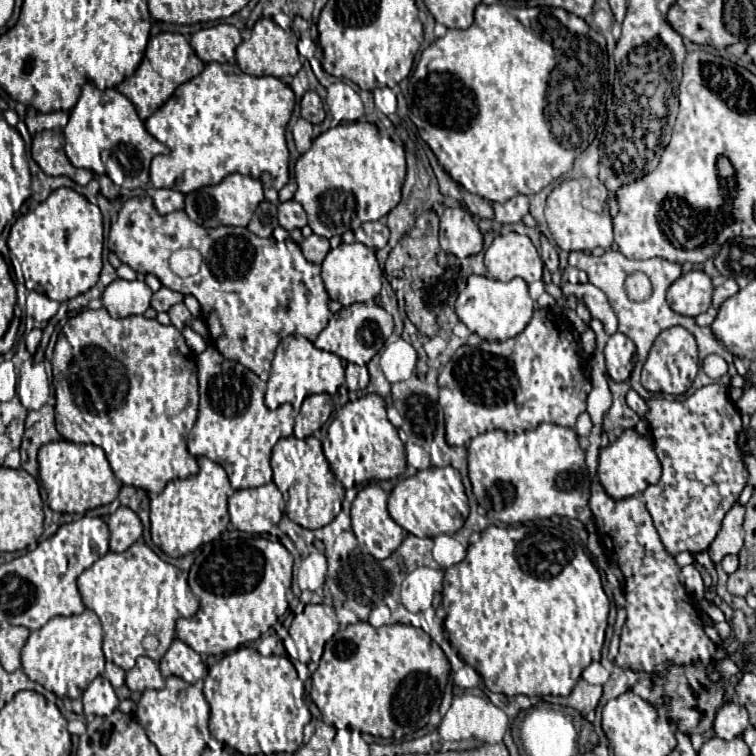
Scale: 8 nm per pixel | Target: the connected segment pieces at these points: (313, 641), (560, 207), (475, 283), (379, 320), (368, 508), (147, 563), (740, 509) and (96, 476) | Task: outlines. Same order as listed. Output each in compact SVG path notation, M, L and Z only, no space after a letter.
M306 605L302 613L294 617L289 635L283 640L289 658L302 663L318 663L324 643L338 631L336 613L332 607Z
M570 179L558 185L546 199L544 215L556 245L564 251L592 251L594 247L612 245L612 217L606 209L606 187L594 179Z
M470 275L466 289L456 299L456 315L460 321L476 335L486 341L506 341L516 337L530 321L534 309L534 301L528 295L528 285L520 277L502 283L486 275Z
M352 303L348 307L342 307L338 313L332 315L328 325L322 329L314 345L318 349L326 349L336 353L340 359L346 359L356 365L366 365L382 347L384 341L392 335L394 323L392 315L386 313L380 305L376 303Z
M368 485L364 489L358 491L356 499L352 501L352 531L358 539L358 545L362 551L370 553L374 559L386 559L390 557L392 551L396 551L404 539L404 529L390 517L388 509L386 509L386 501L388 501L388 495L384 493L382 487L378 485Z
M136 541L130 549L122 553L108 551L104 557L100 557L92 567L88 567L78 577L78 589L80 589L84 605L100 617L104 630L102 649L106 655L106 661L112 661L124 671L128 671L134 667L136 659L140 656L148 656L154 661L160 661L164 657L166 649L174 641L176 619L190 617L199 609L199 601L188 585L187 576L187 572L162 561L148 545L144 545L144 541Z
M734 503L734 507L726 513L716 539L712 541L712 545L708 549L708 554L714 563L720 563L724 555L738 553L742 549L742 545L744 545L742 521L744 521L744 505Z
M66 439L42 445L38 451L38 475L48 493L48 505L58 513L84 515L88 509L108 505L118 497L120 481L114 477L106 455L96 445L78 445Z

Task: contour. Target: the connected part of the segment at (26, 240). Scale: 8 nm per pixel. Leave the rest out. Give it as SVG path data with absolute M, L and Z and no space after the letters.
M62 187L12 225L7 245L22 263L26 288L62 303L96 285L102 269L102 241L102 213L98 205L74 189Z

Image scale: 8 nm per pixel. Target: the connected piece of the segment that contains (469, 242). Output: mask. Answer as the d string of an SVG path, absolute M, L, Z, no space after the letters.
M464 207L446 209L440 217L440 245L458 259L482 251L482 233Z

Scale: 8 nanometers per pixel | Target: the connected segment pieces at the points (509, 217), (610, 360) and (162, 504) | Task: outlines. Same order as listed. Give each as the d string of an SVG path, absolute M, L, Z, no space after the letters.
M516 195L506 203L494 203L494 219L498 223L518 223L528 213L528 203L530 201L526 195Z
M614 333L608 337L604 347L606 357L606 373L614 381L628 381L630 371L634 367L634 353L636 345L622 333Z
M208 457L198 459L200 471L188 479L176 479L166 485L166 489L150 499L150 533L152 543L158 545L170 557L182 557L198 549L202 543L216 539L228 529L230 515L226 509L228 497L232 493L230 481L222 465L210 461Z

